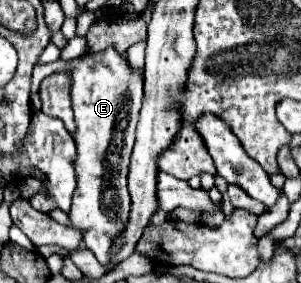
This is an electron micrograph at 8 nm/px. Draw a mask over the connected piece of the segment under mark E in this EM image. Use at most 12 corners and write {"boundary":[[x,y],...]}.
{"boundary":[[116,48],[34,68],[70,76],[70,222],[98,262],[130,216],[144,72]]}

